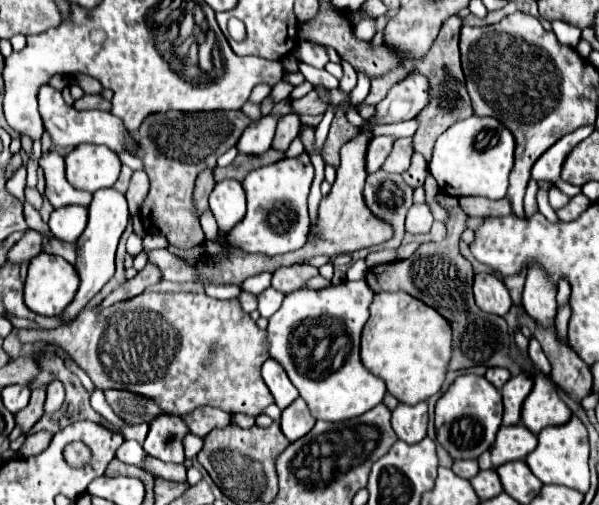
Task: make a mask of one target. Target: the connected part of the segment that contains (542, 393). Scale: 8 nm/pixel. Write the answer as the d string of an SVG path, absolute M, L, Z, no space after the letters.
M536 370L534 388L522 406L522 424L538 434L546 426L560 426L570 420L572 412L558 394L556 384L548 374Z

